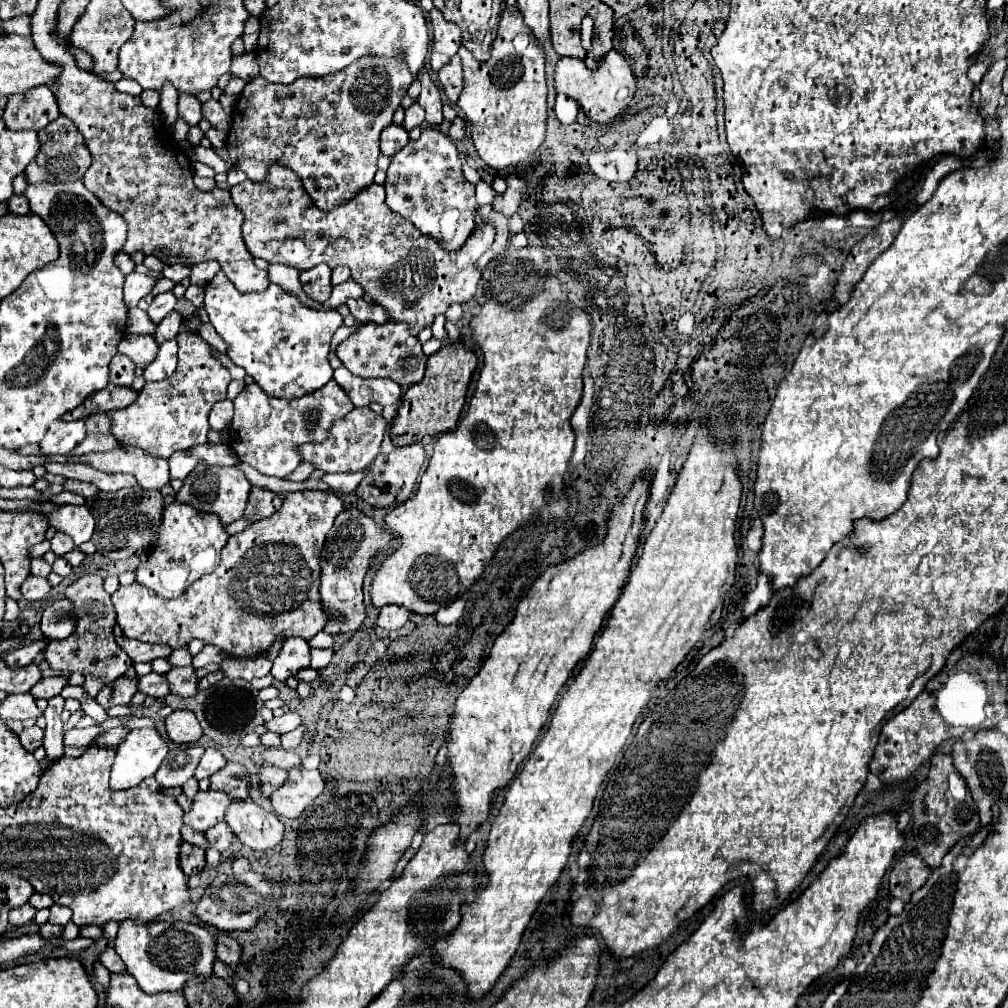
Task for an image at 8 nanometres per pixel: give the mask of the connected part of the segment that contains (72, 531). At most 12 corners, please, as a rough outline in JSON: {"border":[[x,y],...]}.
{"border":[[84,505],[46,513],[52,529],[76,545],[90,541],[94,517]]}

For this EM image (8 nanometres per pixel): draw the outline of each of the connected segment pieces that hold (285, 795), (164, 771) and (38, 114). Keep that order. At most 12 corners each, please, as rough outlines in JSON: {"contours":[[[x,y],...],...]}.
{"contours":[[[292,767],[272,793],[278,815],[296,819],[324,791],[320,771]],[[172,745],[156,781],[182,787],[200,761],[204,747]],[[40,85],[10,95],[6,127],[40,131],[58,115],[54,93]]]}

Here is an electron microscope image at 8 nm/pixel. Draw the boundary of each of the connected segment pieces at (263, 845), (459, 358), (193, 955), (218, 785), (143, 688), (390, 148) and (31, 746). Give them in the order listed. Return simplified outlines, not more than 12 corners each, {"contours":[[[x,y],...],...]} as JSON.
{"contours":[[[250,799],[224,821],[234,837],[266,851],[284,837],[282,821]],[[446,343],[402,397],[394,447],[458,423],[476,355]],[[122,921],[116,953],[144,993],[212,973],[216,937]],[[228,763],[210,777],[210,789],[248,797],[250,777],[240,763]],[[154,671],[138,679],[138,691],[162,699],[170,693],[166,677]],[[402,125],[380,135],[382,155],[394,157],[410,137]],[[28,727],[20,735],[26,751],[34,753],[42,745],[44,731]]]}

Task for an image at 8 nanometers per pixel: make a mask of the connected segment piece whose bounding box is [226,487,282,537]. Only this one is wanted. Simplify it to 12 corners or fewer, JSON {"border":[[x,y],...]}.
{"border":[[252,487],[242,519],[228,525],[230,537],[270,517],[282,505],[278,493]]}

